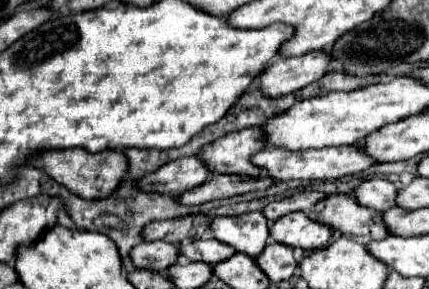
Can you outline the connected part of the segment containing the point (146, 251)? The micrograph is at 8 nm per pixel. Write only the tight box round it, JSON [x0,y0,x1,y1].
[130,241,178,273]

